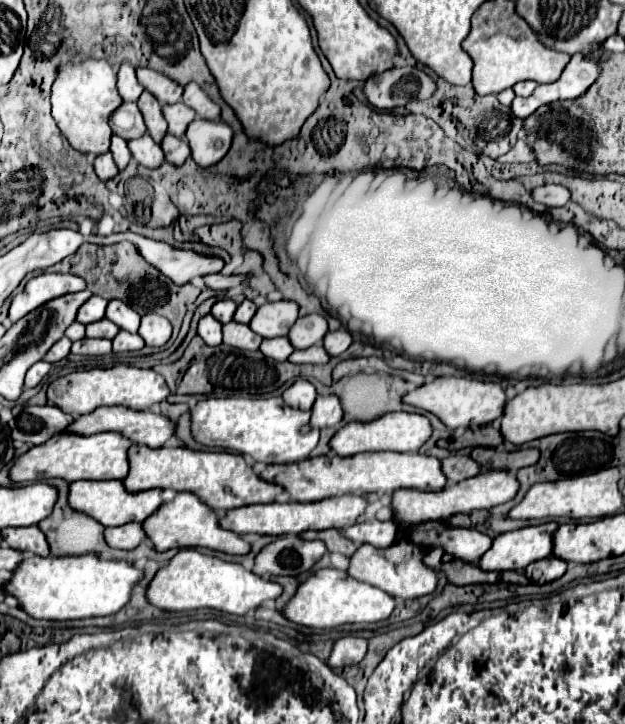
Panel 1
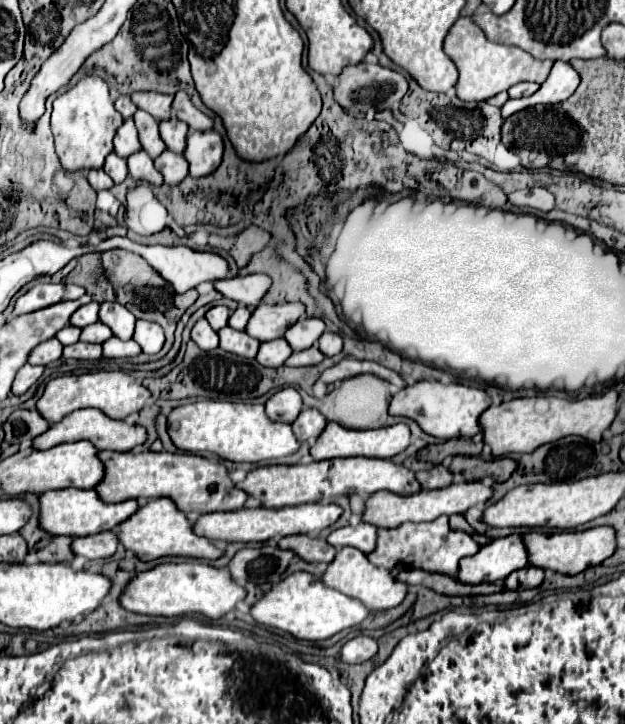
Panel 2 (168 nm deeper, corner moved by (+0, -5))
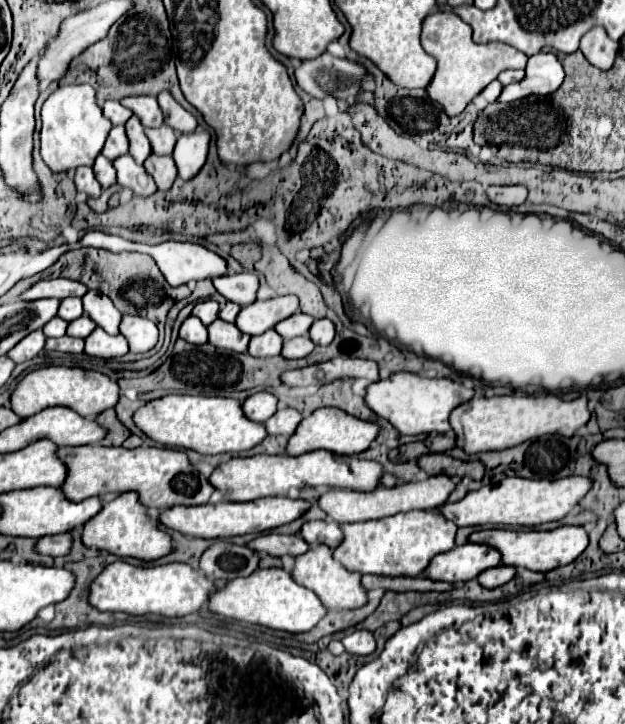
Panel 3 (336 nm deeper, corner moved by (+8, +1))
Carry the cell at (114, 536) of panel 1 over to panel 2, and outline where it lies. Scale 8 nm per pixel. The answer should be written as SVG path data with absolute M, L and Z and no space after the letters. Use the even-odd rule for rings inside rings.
M105 531L105 533L95 533L87 537L77 537L71 543L73 555L81 555L87 559L105 559L111 557L117 549L117 535L115 531Z

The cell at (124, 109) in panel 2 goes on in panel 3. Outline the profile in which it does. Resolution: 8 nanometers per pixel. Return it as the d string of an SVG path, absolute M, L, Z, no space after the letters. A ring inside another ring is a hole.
M109 99L109 101L103 103L103 115L105 115L113 125L125 125L127 119L133 115L133 111L131 111L131 109L125 109L119 101Z

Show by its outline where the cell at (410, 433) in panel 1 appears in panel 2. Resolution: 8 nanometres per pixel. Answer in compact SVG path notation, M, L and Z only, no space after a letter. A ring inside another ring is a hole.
M327 423L325 431L321 433L321 437L315 441L315 445L311 445L309 453L313 457L313 461L323 461L323 459L335 459L335 457L381 457L381 459L389 459L397 453L401 453L407 445L409 445L411 433L409 427L405 423L397 423L391 427L381 427L381 429L373 429L373 431L357 431L357 429L345 429L337 423Z

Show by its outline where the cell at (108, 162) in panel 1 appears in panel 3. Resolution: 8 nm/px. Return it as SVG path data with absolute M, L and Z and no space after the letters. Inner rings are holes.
M77 167L75 185L77 185L77 191L85 191L89 197L99 197L103 191L91 167Z

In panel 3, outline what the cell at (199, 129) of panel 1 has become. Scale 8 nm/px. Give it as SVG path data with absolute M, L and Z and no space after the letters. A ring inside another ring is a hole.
M205 129L193 133L181 133L173 151L173 159L181 179L191 179L205 165L209 149L209 133Z

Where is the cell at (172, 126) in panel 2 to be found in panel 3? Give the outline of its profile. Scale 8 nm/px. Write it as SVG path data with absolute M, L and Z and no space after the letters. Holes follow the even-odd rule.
M163 123L161 127L153 127L153 129L147 127L145 135L151 141L153 153L157 153L157 155L171 155L173 153L173 147L175 147L175 141L177 141L177 133L169 125Z

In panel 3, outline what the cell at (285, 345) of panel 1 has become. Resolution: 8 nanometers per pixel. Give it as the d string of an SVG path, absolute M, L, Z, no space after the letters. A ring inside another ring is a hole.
M269 329L269 333L251 337L247 351L253 357L275 357L281 353L281 347L283 347L283 337L275 329Z

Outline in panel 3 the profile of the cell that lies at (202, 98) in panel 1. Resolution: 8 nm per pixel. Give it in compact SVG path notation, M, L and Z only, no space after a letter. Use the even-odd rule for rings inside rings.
M161 91L157 95L157 101L159 101L159 107L163 109L165 123L169 127L173 127L177 133L191 133L191 131L195 131L195 127L197 127L195 115L191 115L185 107L181 107L173 99L173 95L169 91Z

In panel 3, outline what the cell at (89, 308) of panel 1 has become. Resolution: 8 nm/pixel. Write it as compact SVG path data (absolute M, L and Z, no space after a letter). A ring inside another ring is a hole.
M63 299L57 315L59 315L61 319L65 319L65 321L75 321L77 317L83 315L81 299Z

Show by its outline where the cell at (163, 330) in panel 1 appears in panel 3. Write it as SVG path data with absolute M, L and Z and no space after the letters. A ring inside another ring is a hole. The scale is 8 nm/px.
M123 315L121 335L127 337L131 353L145 353L155 347L159 331L157 331L157 325L153 325L153 321L145 317Z

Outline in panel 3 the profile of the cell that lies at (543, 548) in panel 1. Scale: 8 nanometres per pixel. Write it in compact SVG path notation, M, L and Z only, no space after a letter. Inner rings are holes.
M465 543L437 555L425 573L435 581L465 583L497 565L501 565L501 553L497 549L481 543Z

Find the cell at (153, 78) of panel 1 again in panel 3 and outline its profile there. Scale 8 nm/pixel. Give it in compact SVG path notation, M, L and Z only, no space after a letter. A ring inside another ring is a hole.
M139 95L139 97L125 97L121 99L125 107L129 107L145 127L159 127L163 123L163 113L157 103L157 97Z

